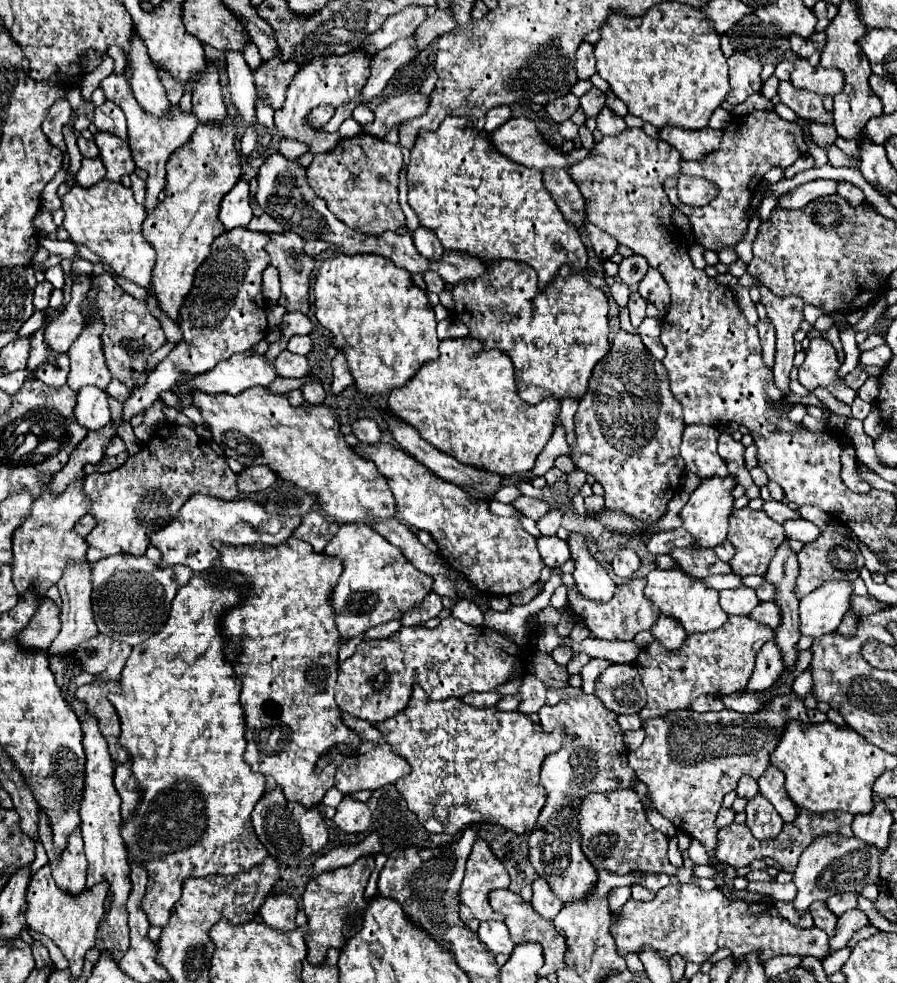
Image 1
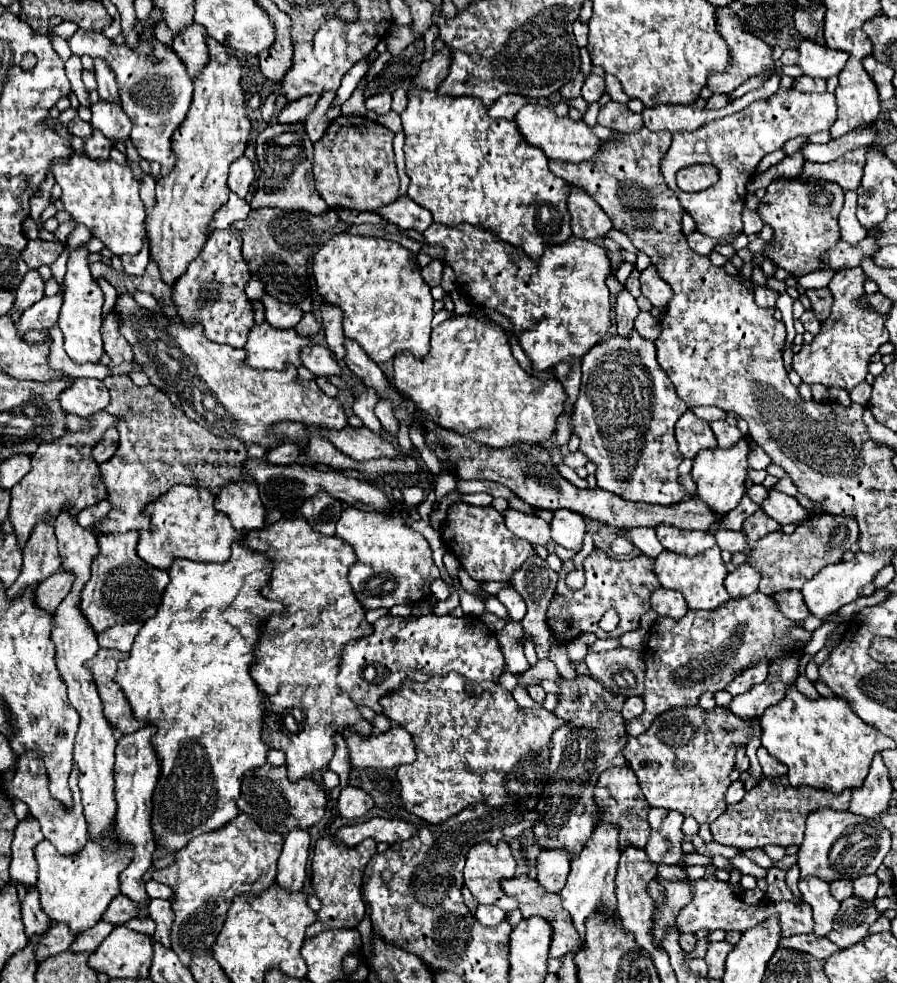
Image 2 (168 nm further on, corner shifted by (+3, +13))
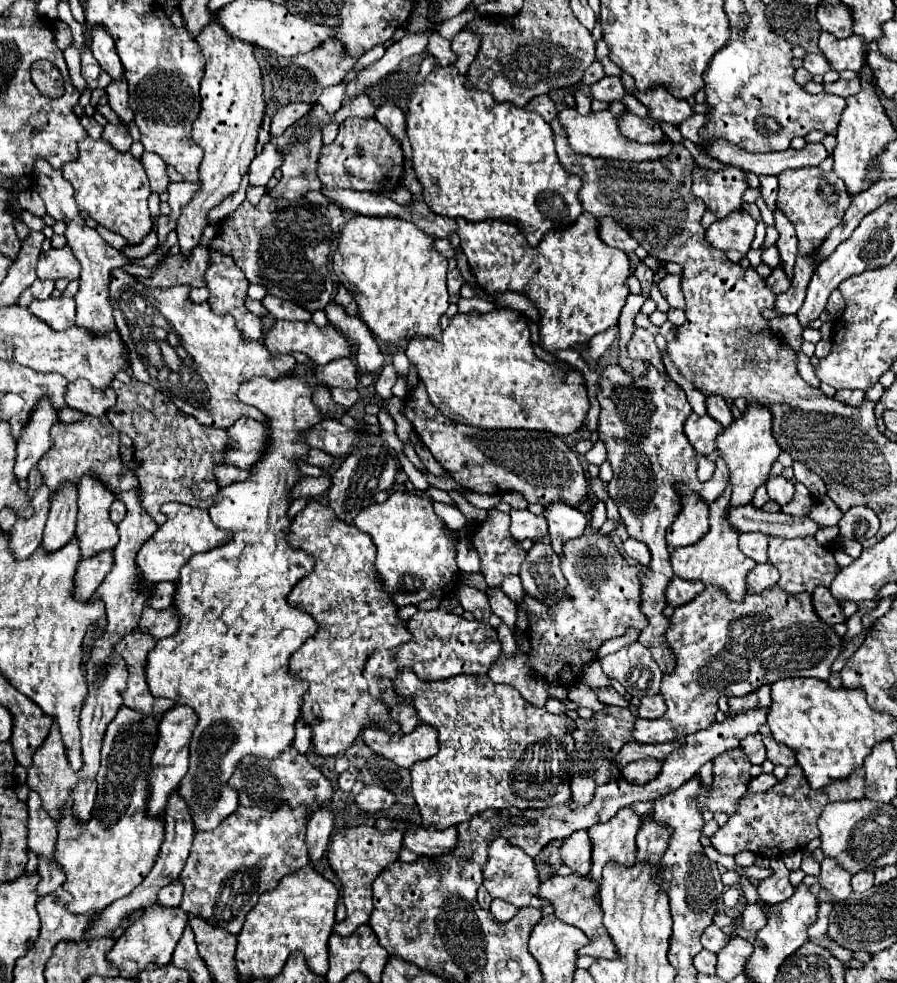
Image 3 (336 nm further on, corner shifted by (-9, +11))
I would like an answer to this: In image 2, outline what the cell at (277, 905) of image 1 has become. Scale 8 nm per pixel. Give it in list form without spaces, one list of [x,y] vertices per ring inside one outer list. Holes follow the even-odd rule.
[[[293,830],[283,842],[283,852],[277,862],[275,884],[289,894],[297,894],[303,888],[309,844],[309,832],[305,830]]]

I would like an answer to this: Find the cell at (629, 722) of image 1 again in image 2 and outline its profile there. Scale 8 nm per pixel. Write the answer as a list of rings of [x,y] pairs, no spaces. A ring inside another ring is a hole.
[[[631,696],[631,698],[627,698],[627,700],[623,702],[621,714],[623,714],[623,718],[625,718],[627,722],[633,720],[633,718],[637,718],[641,712],[643,712],[643,700],[641,700],[639,696]]]

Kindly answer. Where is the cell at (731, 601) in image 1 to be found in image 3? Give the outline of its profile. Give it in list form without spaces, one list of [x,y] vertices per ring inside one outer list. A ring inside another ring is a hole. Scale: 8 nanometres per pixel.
[[[765,562],[765,564],[755,564],[751,568],[751,572],[747,574],[747,592],[749,594],[755,594],[755,592],[761,592],[765,588],[771,588],[775,586],[779,580],[779,570]]]

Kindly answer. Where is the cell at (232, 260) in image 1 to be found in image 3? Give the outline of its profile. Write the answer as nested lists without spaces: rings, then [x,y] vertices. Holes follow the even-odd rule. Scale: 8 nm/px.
[[[211,252],[209,268],[205,272],[205,282],[211,292],[209,304],[217,314],[231,314],[237,320],[237,328],[243,336],[251,340],[259,340],[263,336],[259,316],[251,314],[245,308],[247,298],[247,278],[235,266],[231,256],[223,256],[219,252]]]

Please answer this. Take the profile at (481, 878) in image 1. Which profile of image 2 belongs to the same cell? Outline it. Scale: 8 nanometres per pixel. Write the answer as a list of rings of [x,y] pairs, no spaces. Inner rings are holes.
[[[479,842],[467,852],[467,862],[463,868],[463,886],[475,896],[479,904],[495,904],[505,912],[517,908],[513,898],[505,896],[499,888],[499,878],[513,878],[515,860],[505,842],[491,844]]]

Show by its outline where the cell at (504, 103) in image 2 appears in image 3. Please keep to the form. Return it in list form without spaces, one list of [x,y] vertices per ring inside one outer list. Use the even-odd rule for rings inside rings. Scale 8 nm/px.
[[[537,96],[537,98],[531,100],[525,108],[527,108],[527,110],[533,110],[533,112],[539,112],[539,114],[545,118],[545,122],[551,122],[551,118],[557,116],[555,104],[553,104],[553,100],[551,100],[549,96]]]

